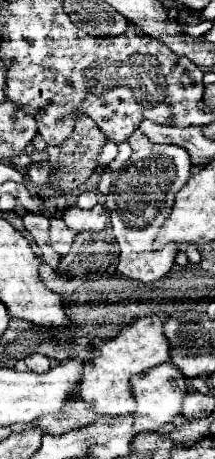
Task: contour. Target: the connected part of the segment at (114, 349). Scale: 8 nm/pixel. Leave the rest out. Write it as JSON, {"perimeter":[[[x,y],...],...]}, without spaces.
{"perimeter":[[[155,313],[149,317],[135,319],[127,329],[123,329],[115,339],[109,339],[101,345],[101,353],[85,363],[83,381],[79,385],[81,397],[91,411],[99,415],[129,415],[135,413],[137,401],[133,401],[133,391],[129,379],[135,373],[145,373],[151,367],[157,367],[169,361],[169,341],[165,341],[163,325],[169,319],[165,313]]]}

